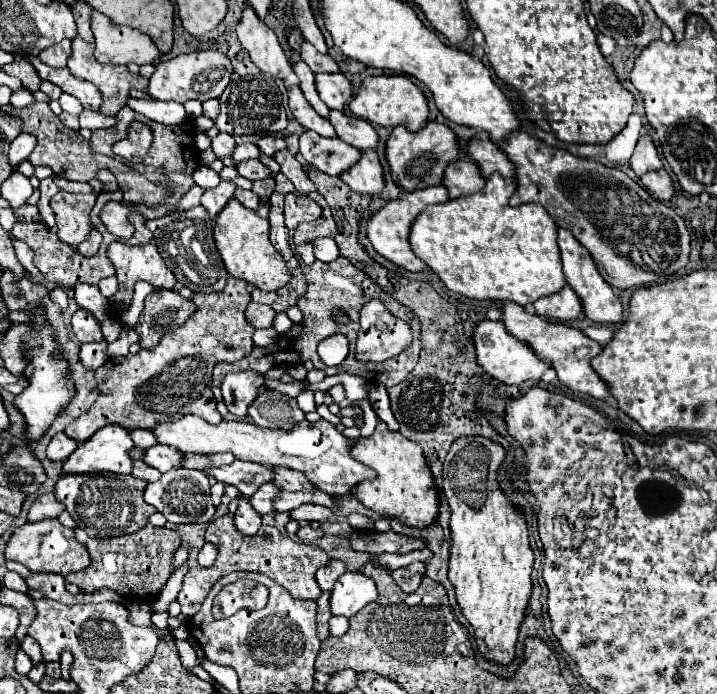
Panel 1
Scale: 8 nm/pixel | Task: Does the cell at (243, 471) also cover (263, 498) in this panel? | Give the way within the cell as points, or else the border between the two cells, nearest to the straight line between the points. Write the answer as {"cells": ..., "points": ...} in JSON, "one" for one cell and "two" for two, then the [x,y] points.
{"cells":"two","points":[[249,499],[257,491],[257,488],[260,488],[261,486],[263,486],[263,484],[267,484],[267,482],[271,481]]}

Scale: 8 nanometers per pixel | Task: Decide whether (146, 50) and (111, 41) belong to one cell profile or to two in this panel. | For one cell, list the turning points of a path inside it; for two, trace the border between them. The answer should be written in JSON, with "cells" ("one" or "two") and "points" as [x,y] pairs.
{"cells":"one","points":[[122,46]]}

